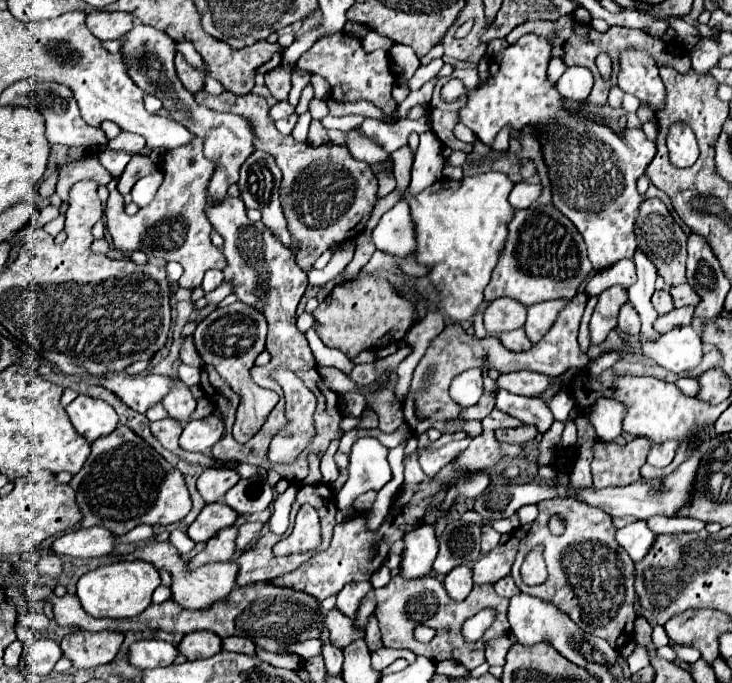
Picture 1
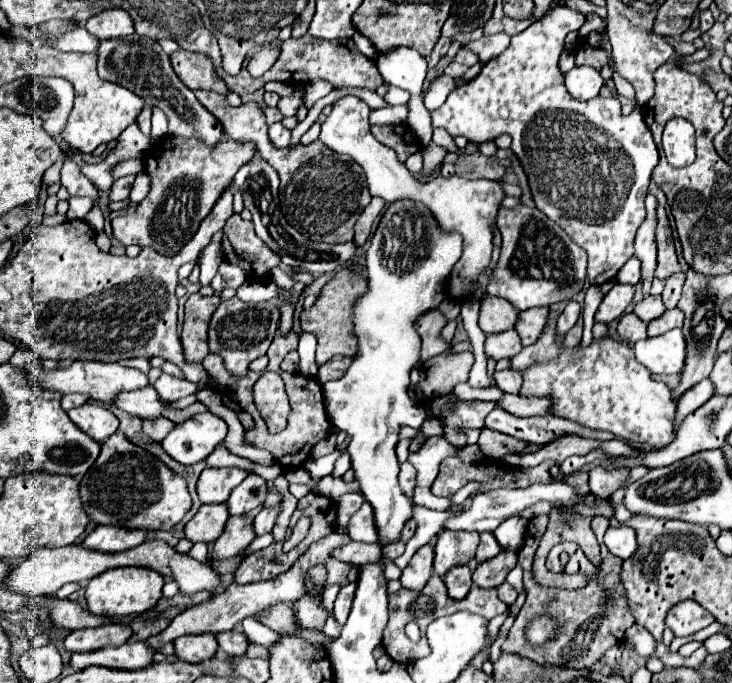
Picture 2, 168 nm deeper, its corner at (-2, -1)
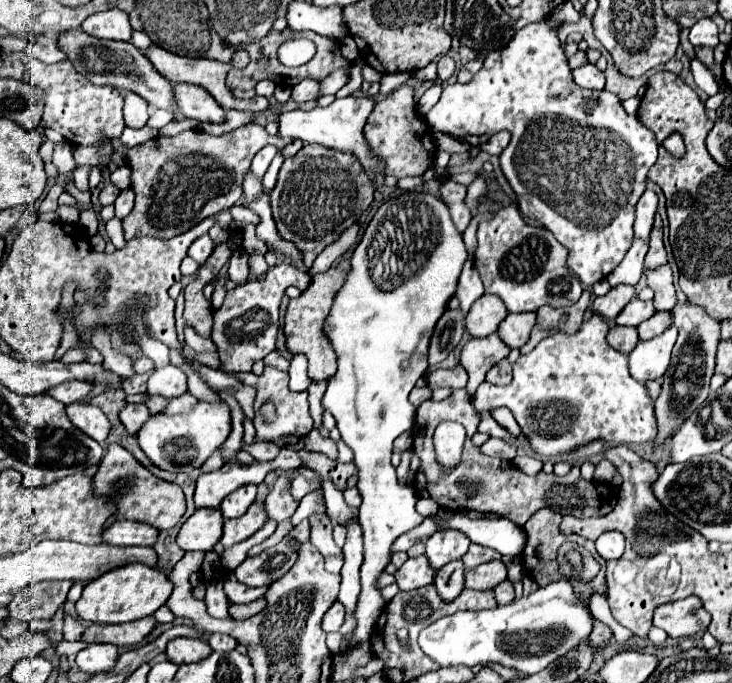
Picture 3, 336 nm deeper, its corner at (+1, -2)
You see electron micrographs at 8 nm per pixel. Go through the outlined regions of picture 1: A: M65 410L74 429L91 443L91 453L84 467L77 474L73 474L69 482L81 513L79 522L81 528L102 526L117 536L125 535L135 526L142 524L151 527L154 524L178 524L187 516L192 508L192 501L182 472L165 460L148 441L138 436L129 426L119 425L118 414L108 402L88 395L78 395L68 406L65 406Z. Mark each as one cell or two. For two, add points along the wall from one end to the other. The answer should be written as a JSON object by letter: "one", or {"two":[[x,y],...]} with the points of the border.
{"A":{"two":[[119,425],[111,432],[98,437],[91,443]]}}

